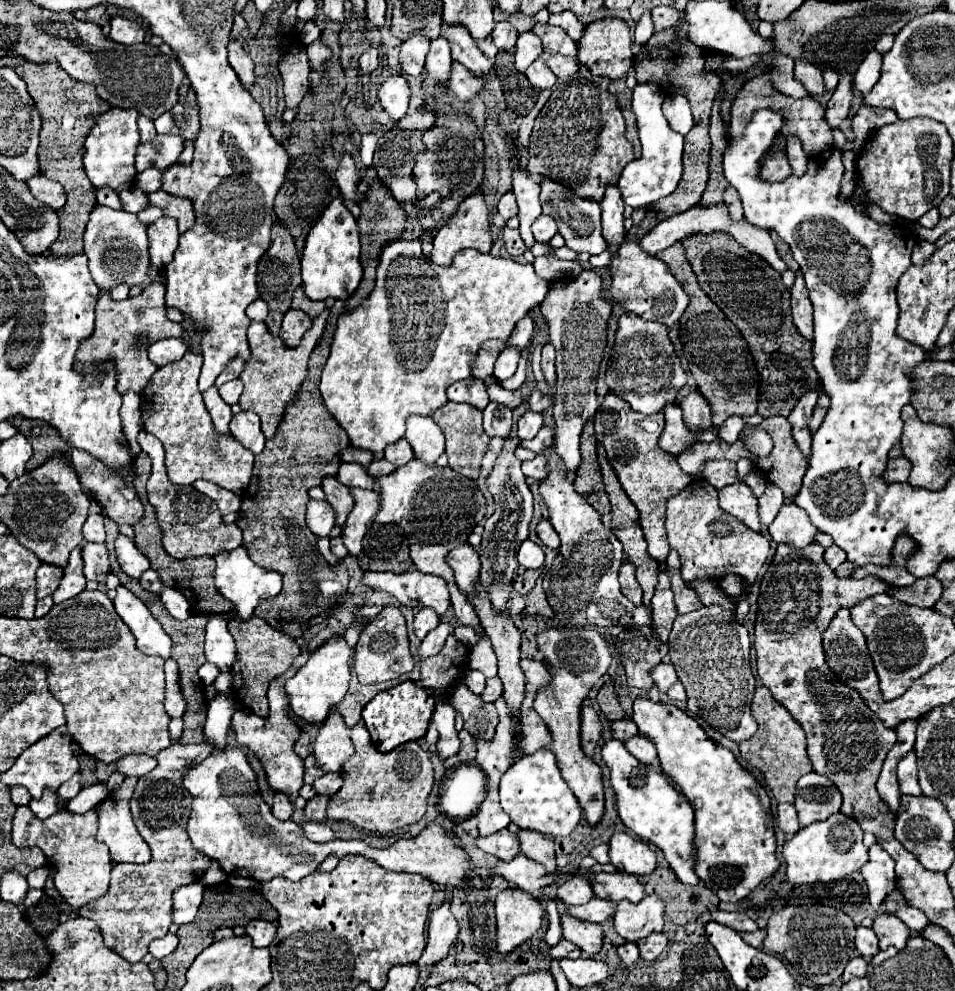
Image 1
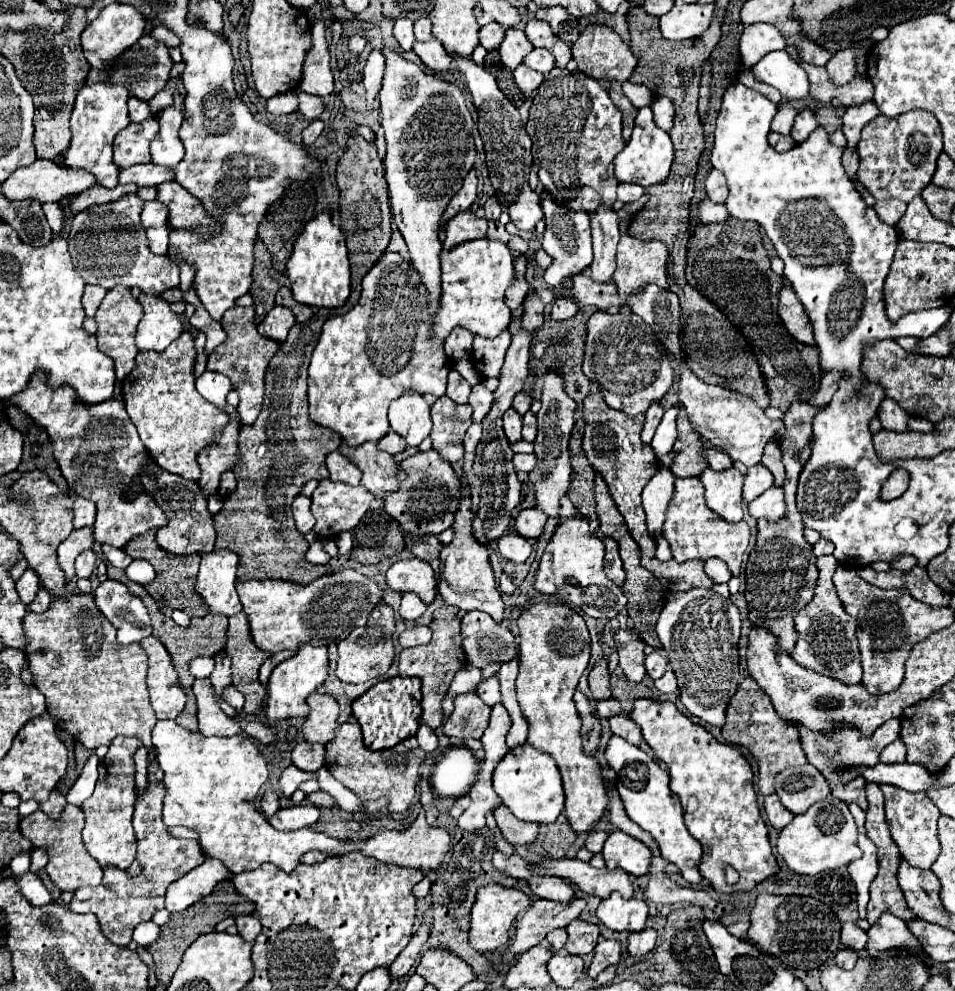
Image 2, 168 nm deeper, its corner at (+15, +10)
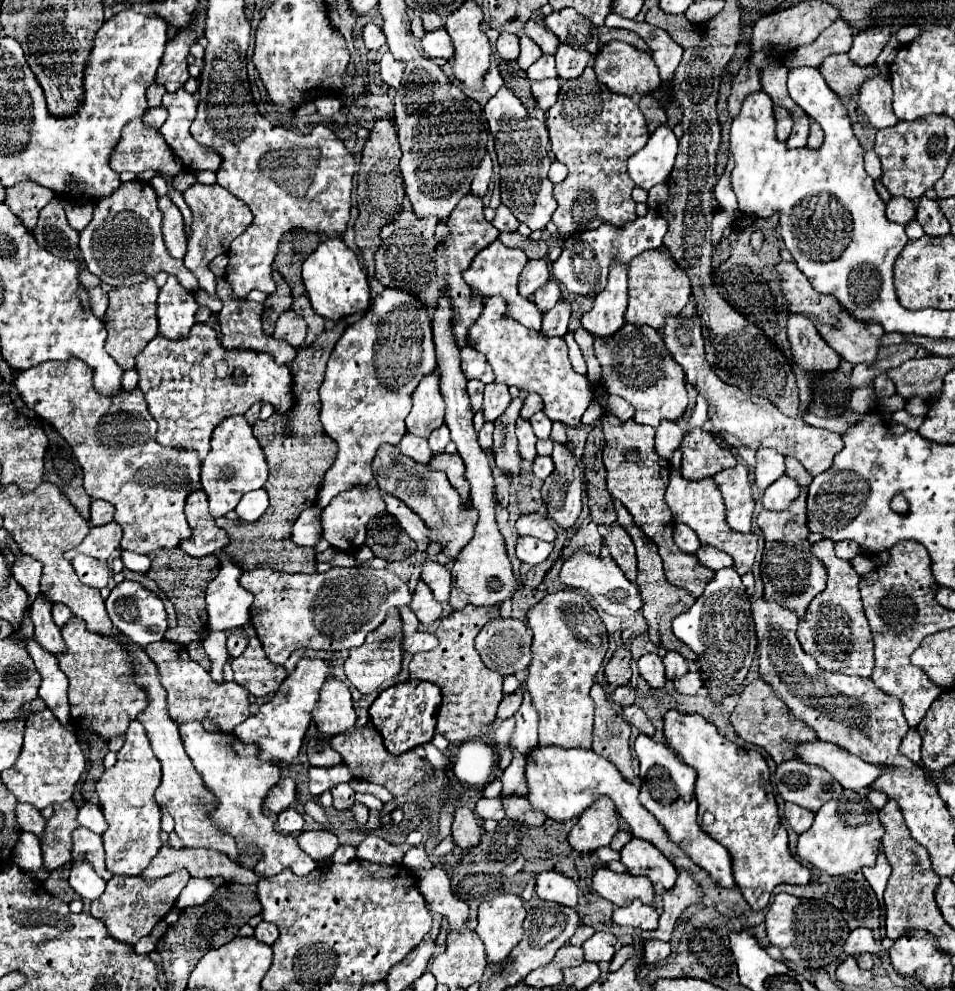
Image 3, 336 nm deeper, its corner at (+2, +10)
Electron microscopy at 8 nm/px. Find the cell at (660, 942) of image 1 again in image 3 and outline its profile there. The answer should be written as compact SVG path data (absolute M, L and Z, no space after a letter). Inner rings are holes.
M650 939L650 941L644 943L644 955L646 955L646 963L662 961L662 959L666 959L670 955L670 943Z

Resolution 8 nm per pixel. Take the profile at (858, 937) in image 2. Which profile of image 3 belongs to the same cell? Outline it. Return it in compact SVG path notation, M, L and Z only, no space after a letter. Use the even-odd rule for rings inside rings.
M858 927L858 929L854 929L854 931L850 933L850 937L848 937L846 943L844 943L844 951L846 951L848 955L870 953L870 955L874 955L874 957L884 957L884 955L880 953L880 945L876 943L872 931L866 929L866 927Z

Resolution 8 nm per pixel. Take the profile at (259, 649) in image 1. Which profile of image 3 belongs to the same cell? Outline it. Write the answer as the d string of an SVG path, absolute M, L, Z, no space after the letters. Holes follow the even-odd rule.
M246 623L244 631L248 635L248 647L244 649L244 653L240 657L232 659L234 681L244 685L254 697L260 699L260 697L266 697L266 695L278 691L280 683L286 677L286 671L284 671L284 667L274 665L266 657L252 623Z

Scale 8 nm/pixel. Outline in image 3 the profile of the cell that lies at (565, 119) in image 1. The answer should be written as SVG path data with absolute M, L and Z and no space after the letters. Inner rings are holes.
M586 67L580 77L562 83L558 101L548 109L546 117L554 157L568 167L568 177L554 185L558 209L552 221L558 233L566 237L574 231L596 229L602 223L622 227L634 219L636 203L630 197L634 181L626 173L626 161L648 141L648 129L638 101L612 93L596 79L592 67Z

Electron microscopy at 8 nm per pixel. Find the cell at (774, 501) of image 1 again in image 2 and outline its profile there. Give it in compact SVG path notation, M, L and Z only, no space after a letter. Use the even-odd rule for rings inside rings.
M765 465L749 467L749 471L745 475L745 485L743 485L743 499L753 501L771 485L773 485L773 475Z

